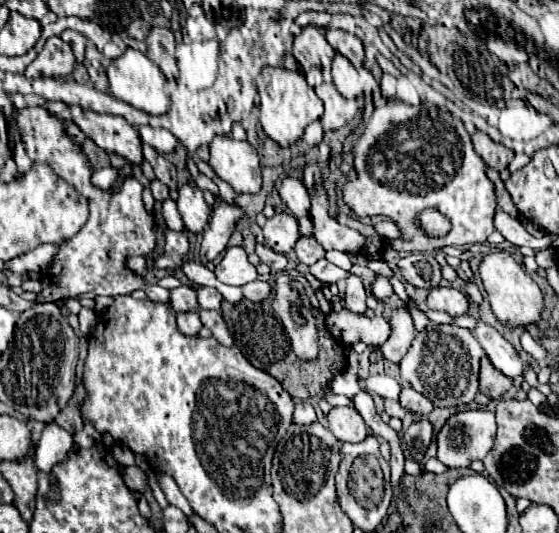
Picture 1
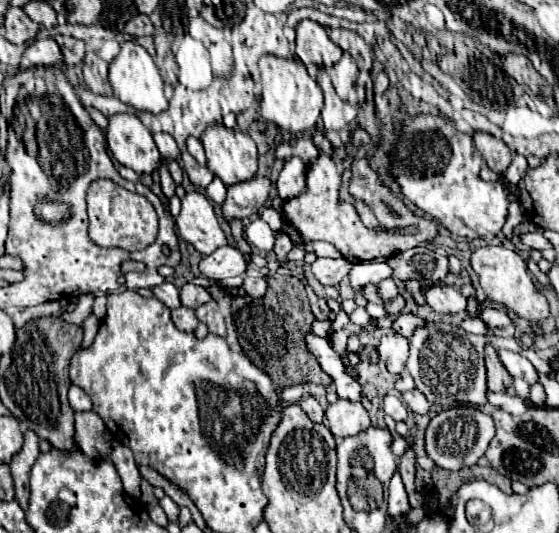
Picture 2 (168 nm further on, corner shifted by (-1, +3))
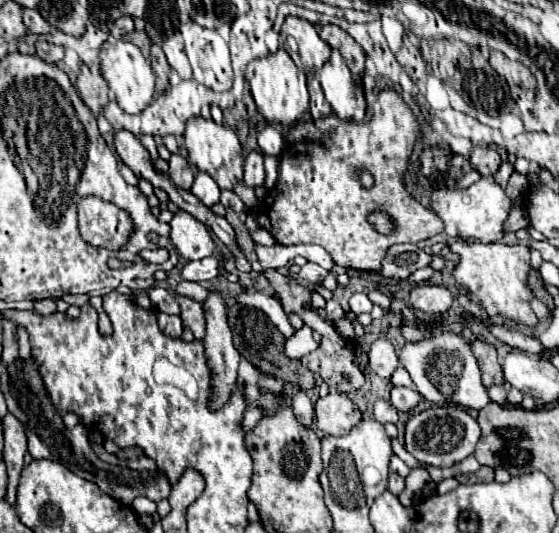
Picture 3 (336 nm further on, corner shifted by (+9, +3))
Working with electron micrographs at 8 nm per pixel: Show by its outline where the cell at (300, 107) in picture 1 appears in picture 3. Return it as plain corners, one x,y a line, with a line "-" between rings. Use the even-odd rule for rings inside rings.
280,48
276,54
252,60
246,68
246,80
250,84
258,112
268,122
278,122
284,128
288,128
304,120
304,114
308,112
308,102
310,102
306,76
302,70
296,68
294,60
288,56
286,50

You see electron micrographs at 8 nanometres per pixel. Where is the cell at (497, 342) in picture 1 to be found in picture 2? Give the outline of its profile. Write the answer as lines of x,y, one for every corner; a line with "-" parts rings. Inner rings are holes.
498,350
500,354
500,360
502,364
506,366
506,370
516,378
516,376
522,376
530,386
538,382
538,372
536,368
532,366
532,362
516,352
510,352
510,350

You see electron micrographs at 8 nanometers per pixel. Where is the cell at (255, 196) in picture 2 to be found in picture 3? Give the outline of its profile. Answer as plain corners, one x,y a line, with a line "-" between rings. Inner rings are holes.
250,152
244,162
244,186
258,188
264,184
264,158
260,152

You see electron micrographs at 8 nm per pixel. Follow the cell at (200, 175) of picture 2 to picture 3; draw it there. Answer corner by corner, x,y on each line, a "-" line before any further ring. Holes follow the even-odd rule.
172,154
172,158
168,162
170,162
168,174
170,174
172,182
184,190
190,190
190,186
194,182
194,172
192,172
188,160
182,158
180,154

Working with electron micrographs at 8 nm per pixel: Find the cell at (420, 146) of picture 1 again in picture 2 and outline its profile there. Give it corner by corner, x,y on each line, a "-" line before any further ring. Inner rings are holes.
432,114
408,118
404,122
398,146
392,154
392,168
398,184
402,186
402,194
408,200
412,200
420,210
430,214
434,220
442,222
454,236
468,240
472,238
492,240
506,222
508,198
500,182
484,182
478,178
478,172
482,168
482,156
470,144
472,144
472,136
456,130
456,124
452,120

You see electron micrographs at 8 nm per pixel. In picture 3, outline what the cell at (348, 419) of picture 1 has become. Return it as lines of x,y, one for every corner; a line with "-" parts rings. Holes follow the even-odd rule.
334,390
326,398
318,398
314,408
316,426
330,436
344,436
362,420
358,406
346,394

